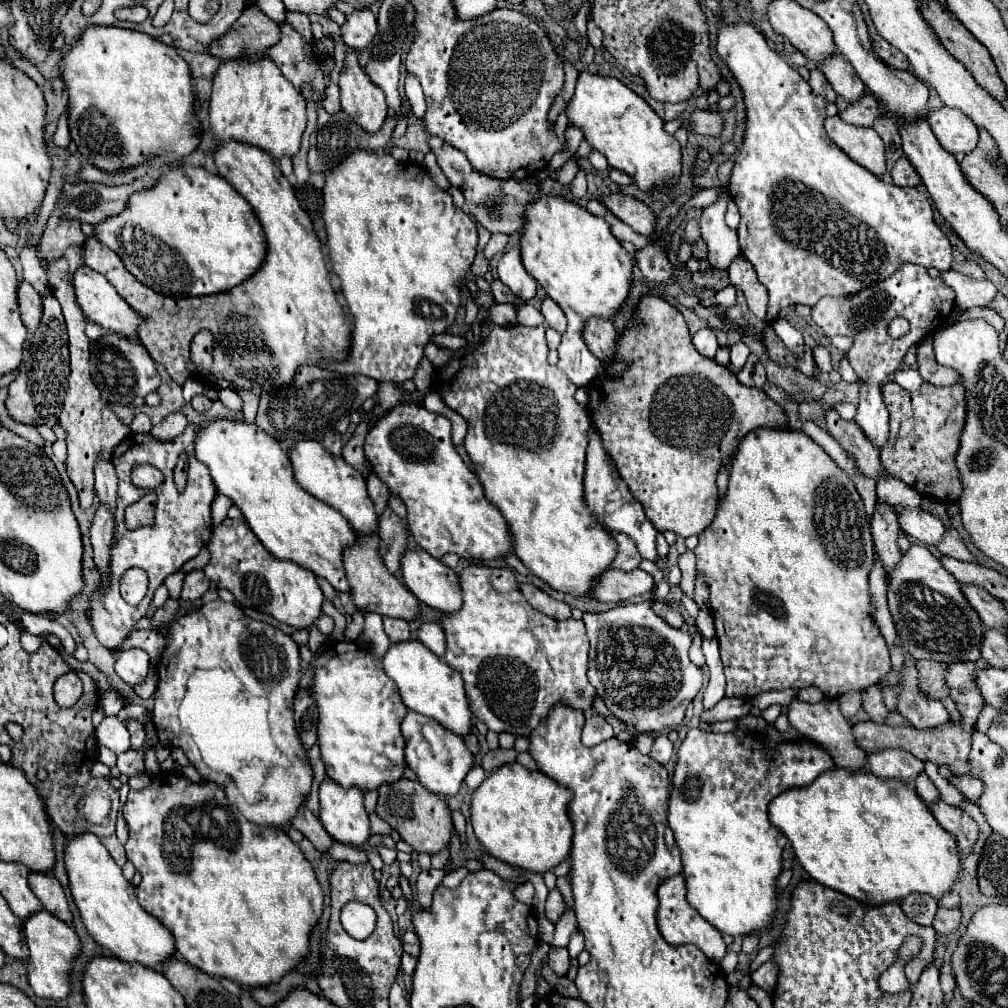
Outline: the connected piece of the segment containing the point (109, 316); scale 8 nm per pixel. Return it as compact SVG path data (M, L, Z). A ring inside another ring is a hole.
M81 265L73 273L71 283L73 283L73 289L75 289L77 303L79 303L81 311L87 315L89 321L93 321L101 327L107 327L107 329L119 333L121 337L133 337L133 339L137 337L137 327L141 323L141 317L135 311L131 311L131 307L123 301L123 297L115 291L115 287L103 275L99 275L97 271Z

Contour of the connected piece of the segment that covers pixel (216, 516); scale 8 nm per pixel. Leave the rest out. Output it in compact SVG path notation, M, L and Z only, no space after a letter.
M217 495L213 505L211 505L211 519L213 519L213 527L217 527L225 517L227 517L227 509L231 507L231 501L223 495Z

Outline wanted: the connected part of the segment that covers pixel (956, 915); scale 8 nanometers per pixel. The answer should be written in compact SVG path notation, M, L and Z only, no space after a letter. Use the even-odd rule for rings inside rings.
M939 907L937 915L935 915L935 921L933 921L933 927L937 933L941 935L947 935L951 931L955 931L961 923L961 911L959 909L945 909L945 907Z

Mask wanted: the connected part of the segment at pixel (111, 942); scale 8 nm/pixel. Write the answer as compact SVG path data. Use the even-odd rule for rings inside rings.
M83 831L67 839L63 861L71 897L95 943L127 963L143 963L145 967L159 967L175 953L171 933L155 917L141 909L133 885L125 881L121 867L111 859L109 851L93 833Z

